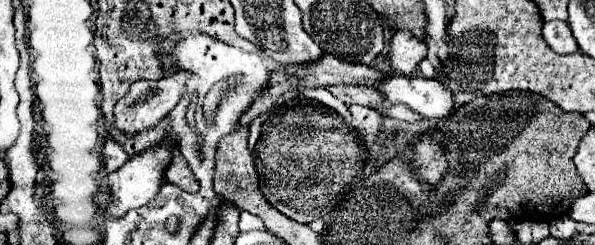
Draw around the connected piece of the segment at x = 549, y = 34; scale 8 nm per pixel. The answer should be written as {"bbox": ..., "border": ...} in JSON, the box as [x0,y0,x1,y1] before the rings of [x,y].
{"bbox":[543,20,579,54],"border":[[[557,20],[545,22],[543,24],[543,38],[549,44],[549,48],[557,54],[573,54],[579,50],[567,22],[557,22]]]}

